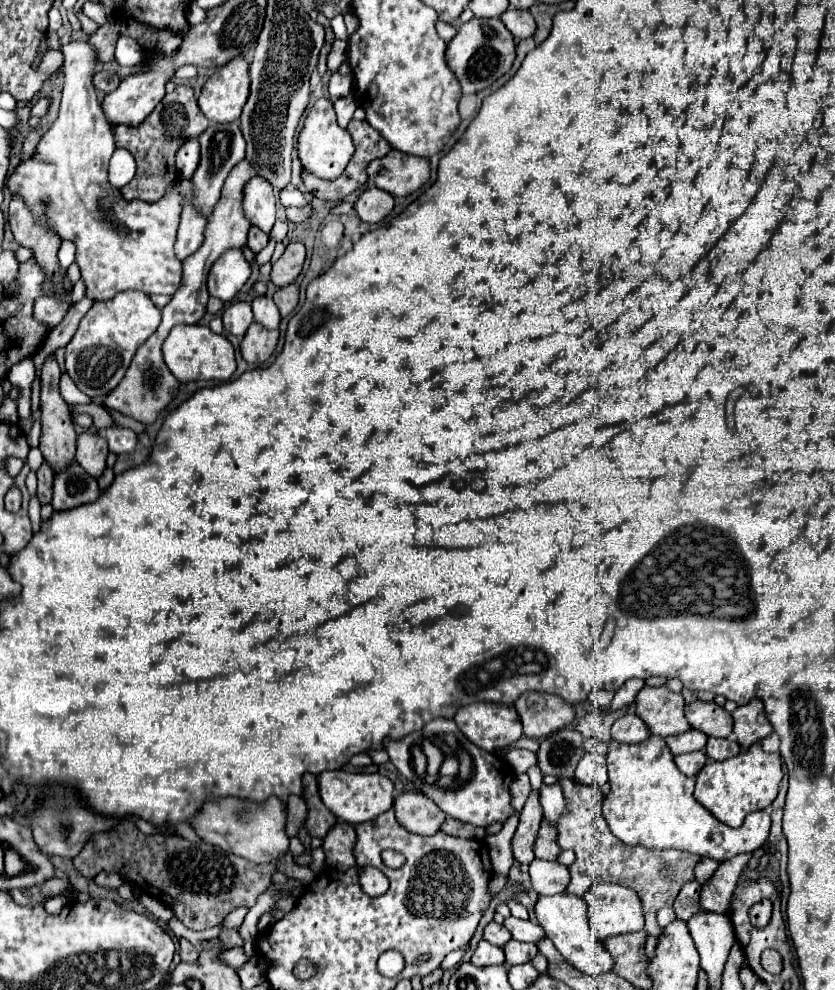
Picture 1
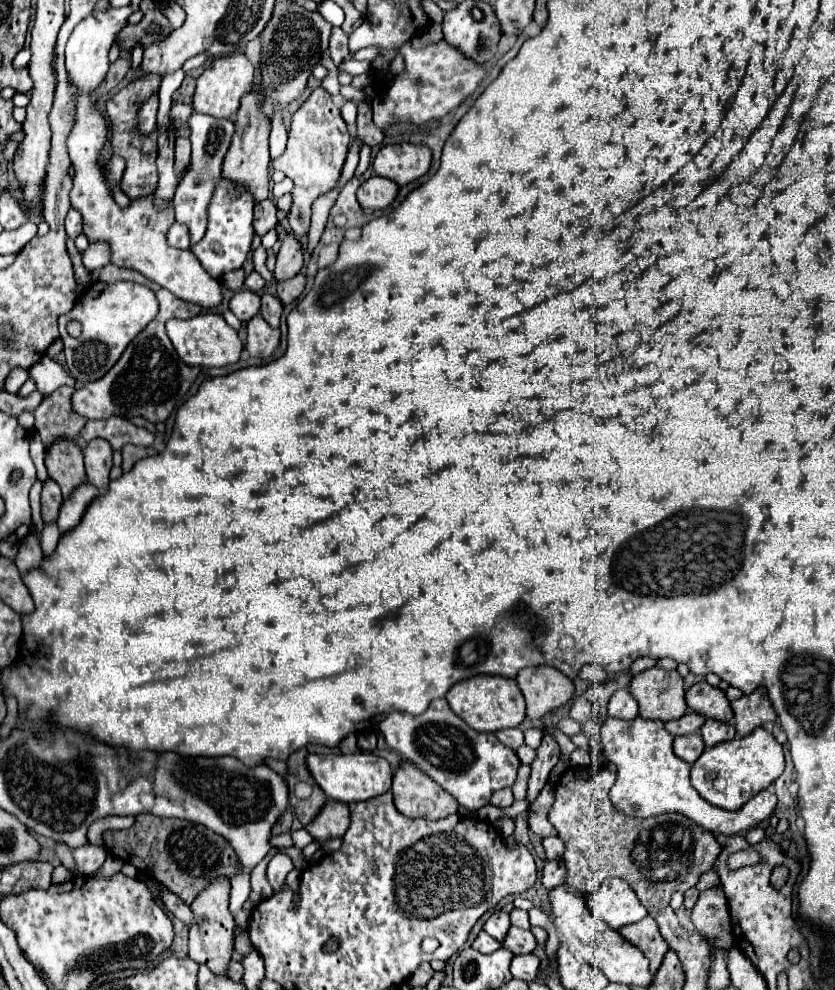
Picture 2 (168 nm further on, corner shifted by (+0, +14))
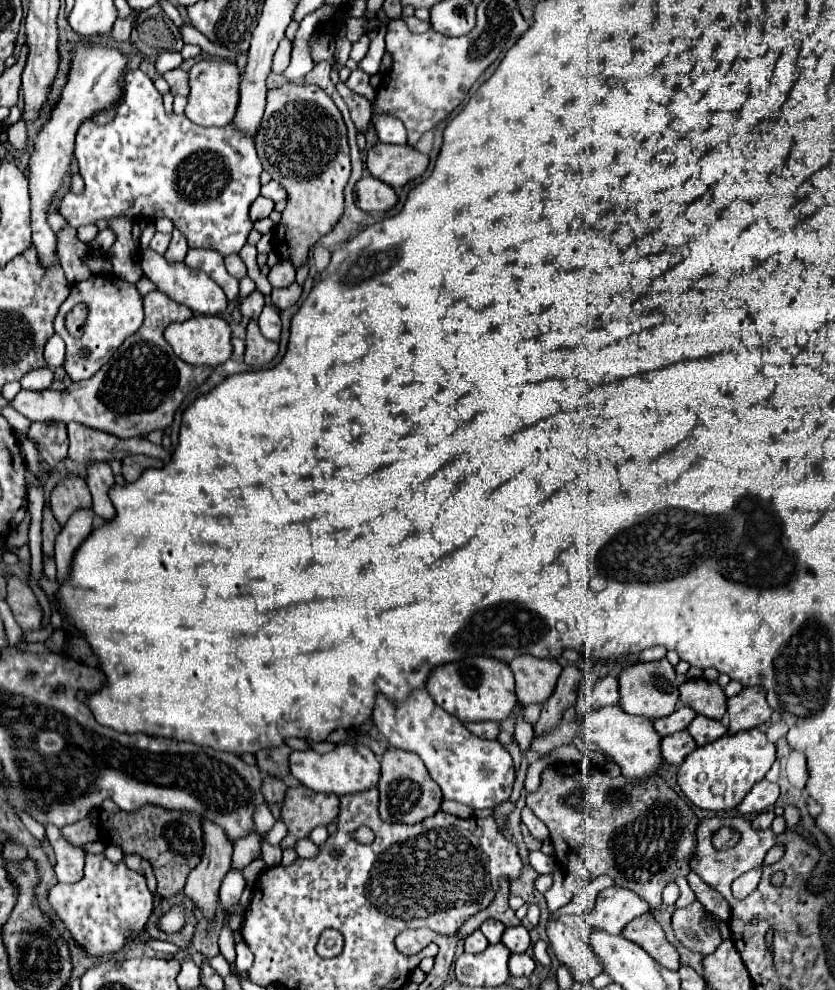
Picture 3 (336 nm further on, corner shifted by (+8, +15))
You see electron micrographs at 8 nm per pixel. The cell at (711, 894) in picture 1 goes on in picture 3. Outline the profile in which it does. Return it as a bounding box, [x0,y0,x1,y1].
[672,901,722,955]

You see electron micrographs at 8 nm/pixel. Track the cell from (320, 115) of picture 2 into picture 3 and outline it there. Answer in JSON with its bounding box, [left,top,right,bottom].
[256,83,350,265]

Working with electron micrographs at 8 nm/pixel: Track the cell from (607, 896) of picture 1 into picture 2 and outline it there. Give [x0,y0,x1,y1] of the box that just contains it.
[586,878,648,930]

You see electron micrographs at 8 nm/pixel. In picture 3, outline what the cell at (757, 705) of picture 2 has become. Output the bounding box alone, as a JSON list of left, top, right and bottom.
[728,687,772,733]

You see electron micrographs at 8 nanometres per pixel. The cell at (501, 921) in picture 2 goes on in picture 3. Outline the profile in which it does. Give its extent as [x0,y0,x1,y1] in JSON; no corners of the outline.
[480,919,504,943]

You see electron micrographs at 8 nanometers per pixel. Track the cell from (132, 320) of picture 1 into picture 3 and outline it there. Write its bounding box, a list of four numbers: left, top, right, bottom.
[54,275,144,381]

